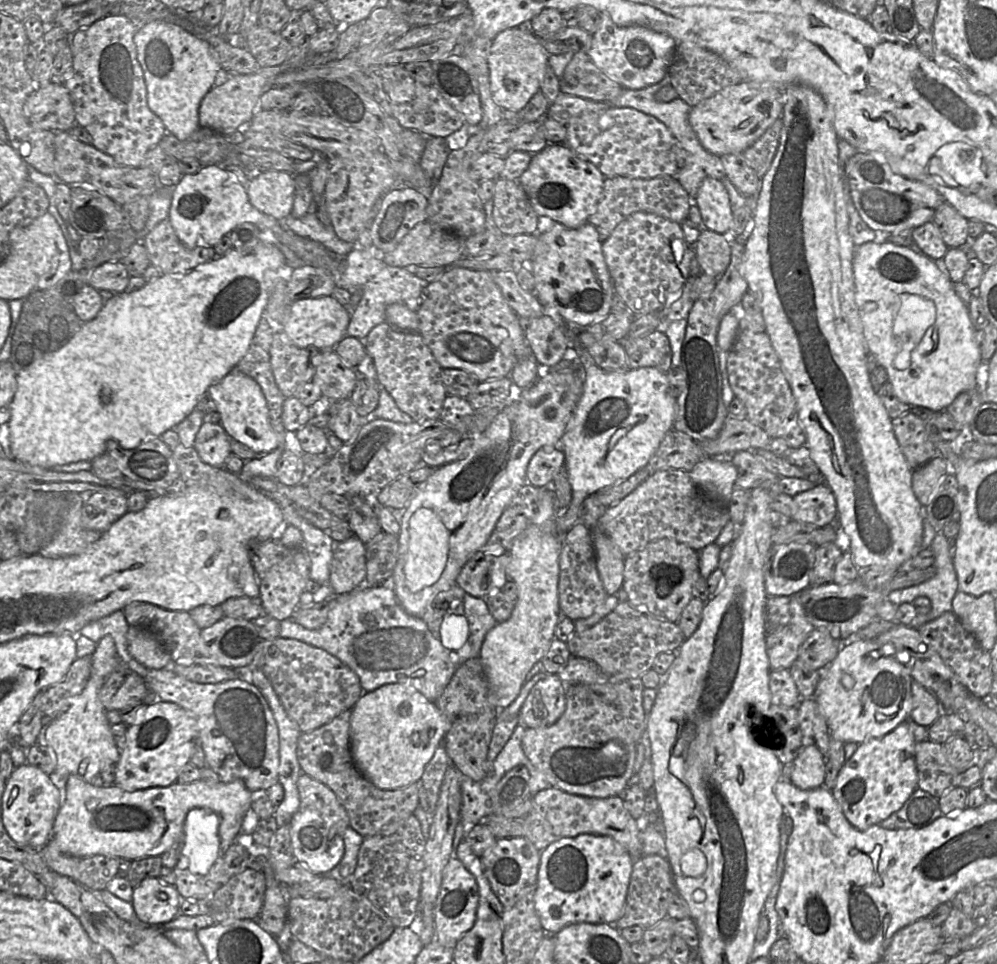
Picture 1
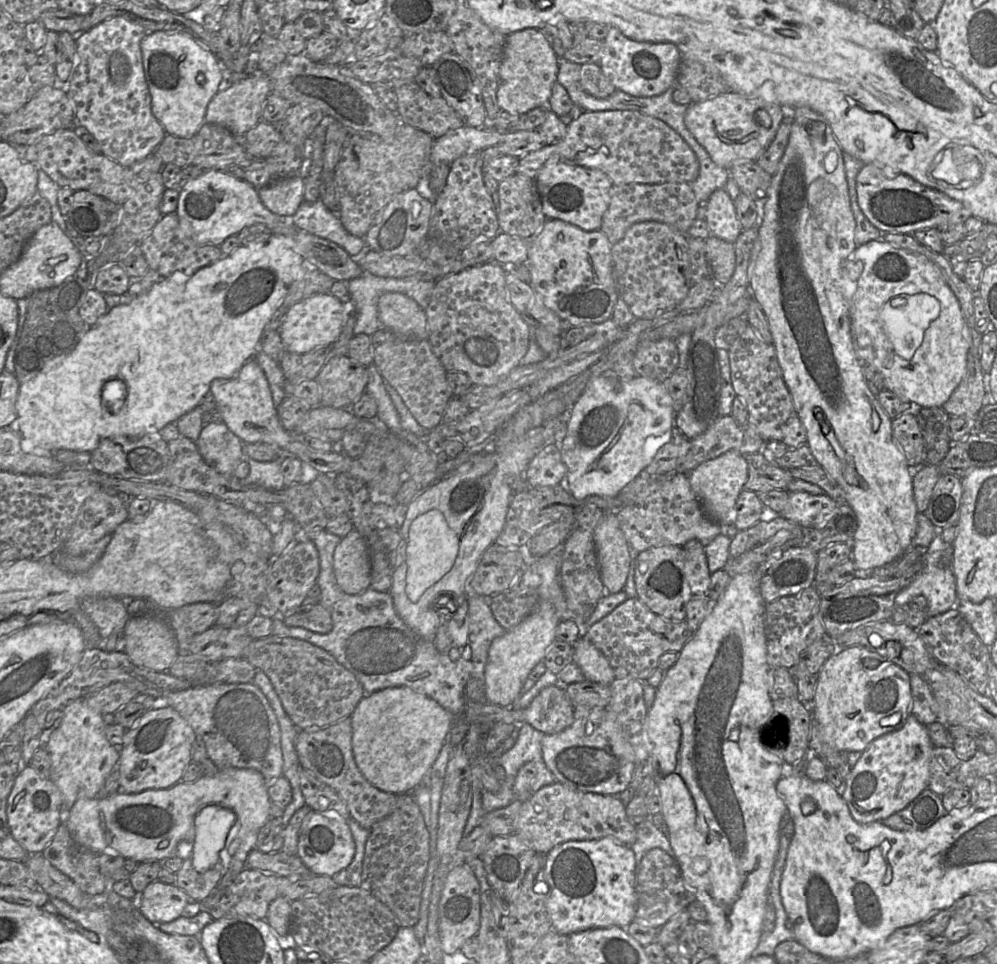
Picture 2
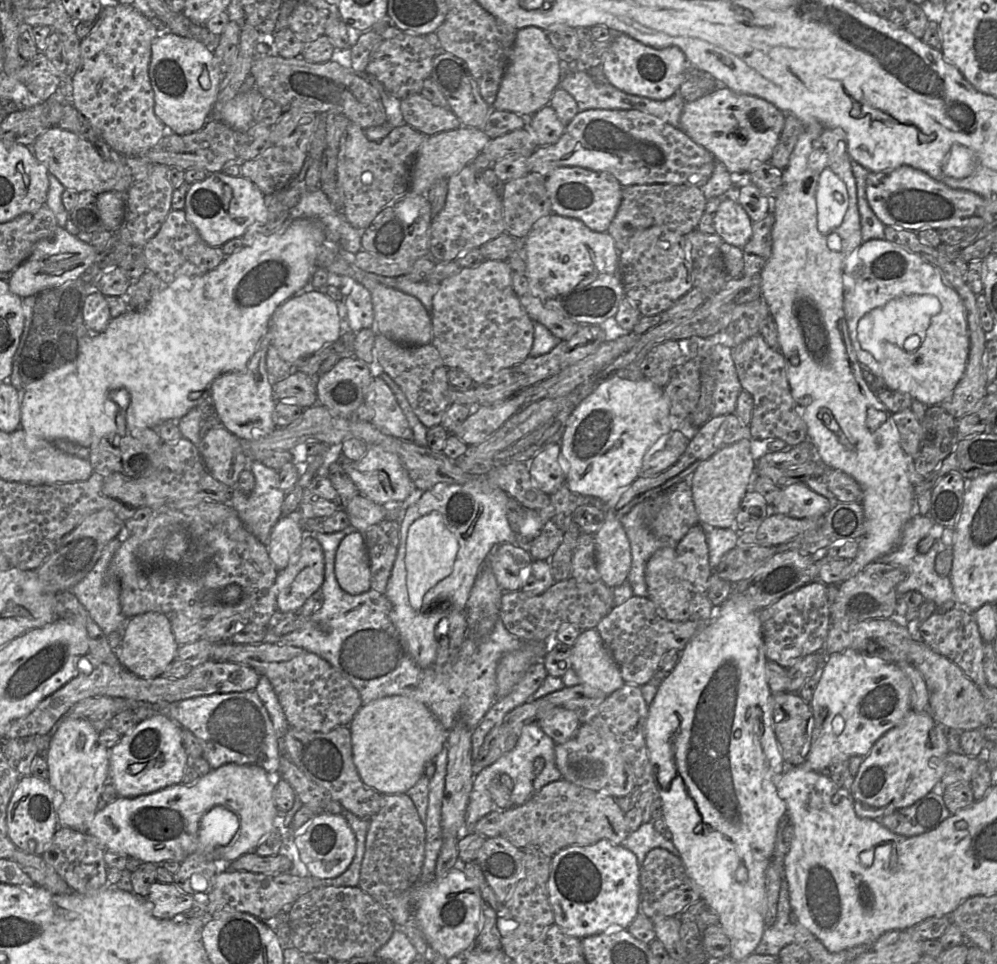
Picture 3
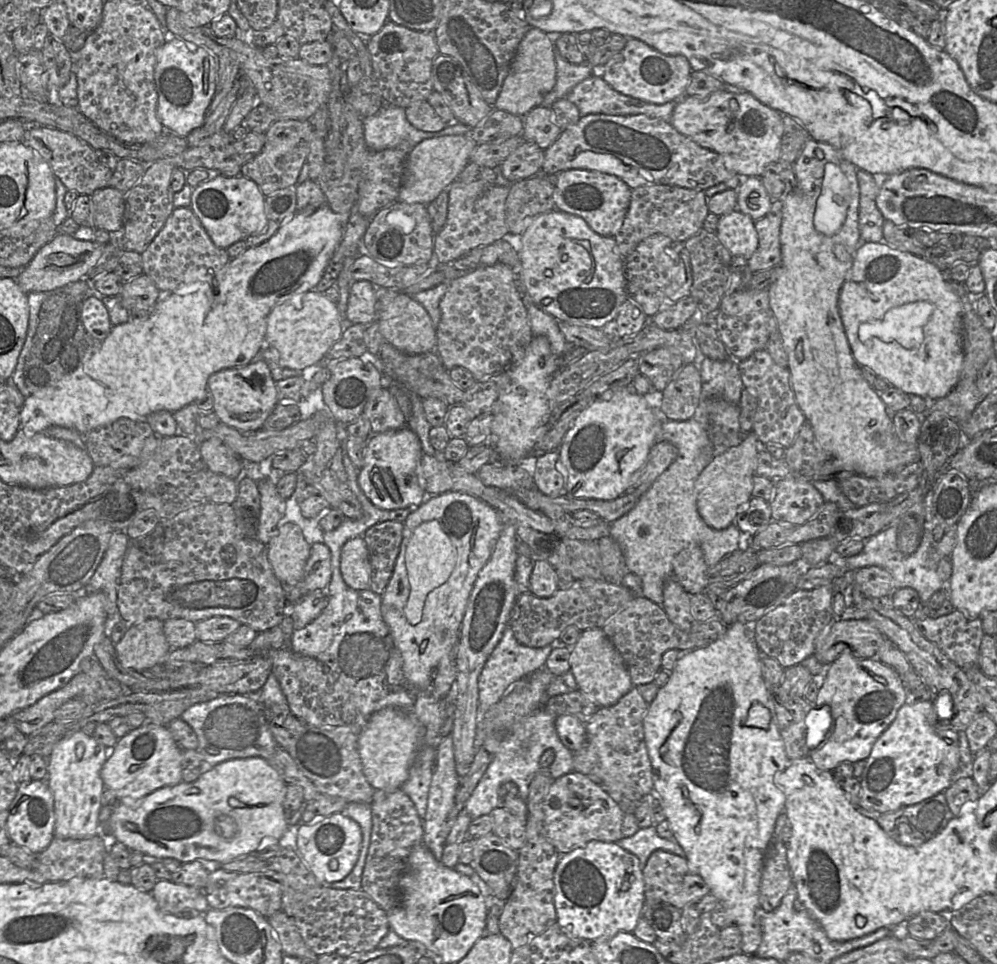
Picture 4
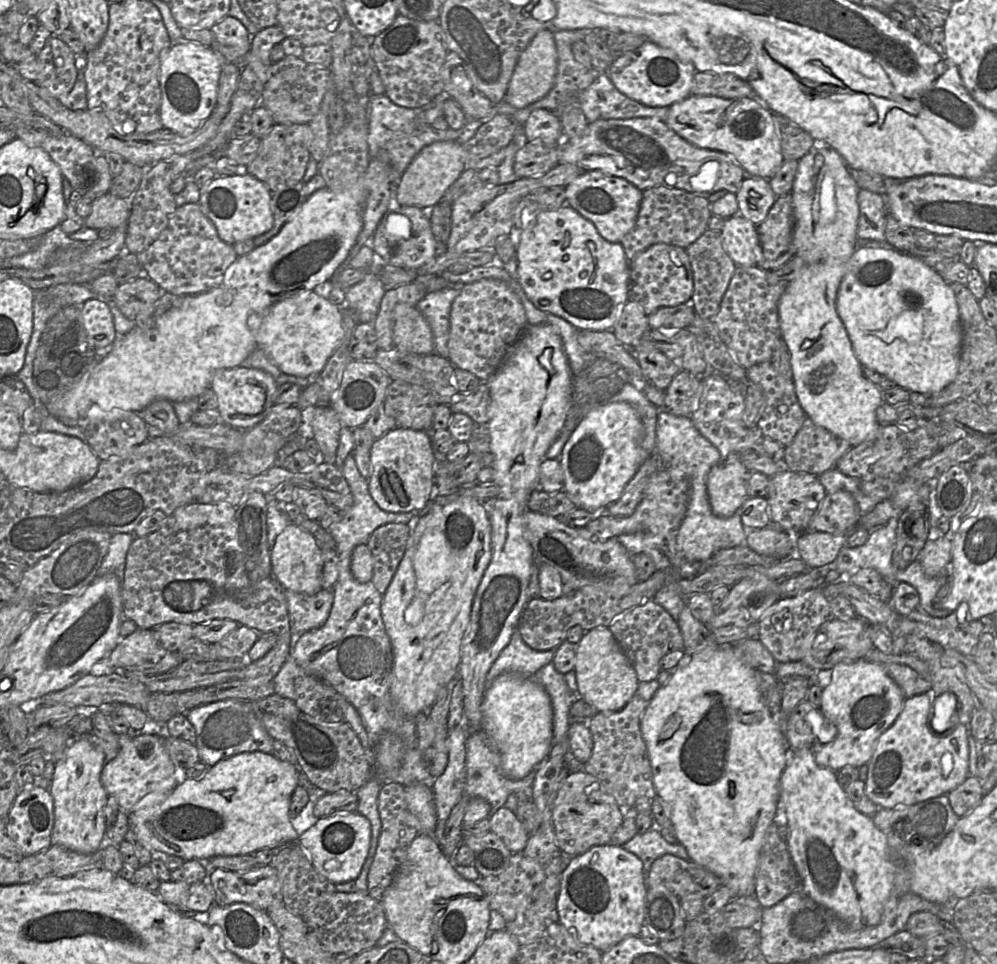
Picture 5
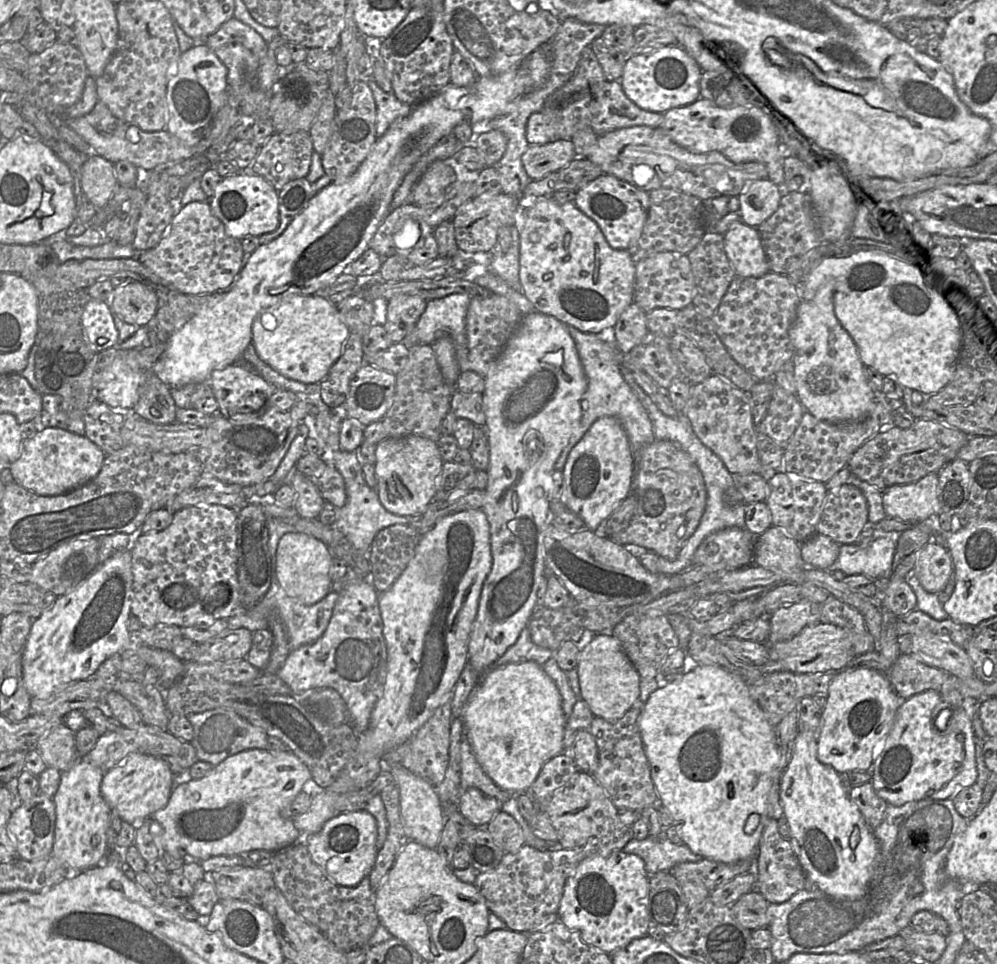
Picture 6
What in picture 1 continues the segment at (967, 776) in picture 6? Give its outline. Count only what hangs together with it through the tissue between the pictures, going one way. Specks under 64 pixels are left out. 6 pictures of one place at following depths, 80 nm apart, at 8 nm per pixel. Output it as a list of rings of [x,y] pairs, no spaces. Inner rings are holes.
[[[905,721],[885,736],[869,739],[859,744],[852,757],[840,768],[831,793],[852,827],[859,831],[865,831],[872,825],[878,825],[891,814],[898,811],[917,789],[916,743],[910,729],[910,721]]]

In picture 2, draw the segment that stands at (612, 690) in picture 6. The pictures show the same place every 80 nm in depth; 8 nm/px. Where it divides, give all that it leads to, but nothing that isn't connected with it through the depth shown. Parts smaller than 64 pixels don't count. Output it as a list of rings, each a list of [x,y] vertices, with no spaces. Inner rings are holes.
[[[581,636],[573,645],[573,662],[580,668],[586,681],[610,686],[616,679],[607,658],[587,639]]]

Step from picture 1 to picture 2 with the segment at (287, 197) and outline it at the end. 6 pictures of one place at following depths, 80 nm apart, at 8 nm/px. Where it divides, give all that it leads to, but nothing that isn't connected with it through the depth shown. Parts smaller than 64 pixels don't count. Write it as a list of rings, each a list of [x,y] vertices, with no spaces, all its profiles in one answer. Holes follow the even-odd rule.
[[[291,176],[258,189],[262,203],[274,214],[291,217],[304,201],[304,180]]]

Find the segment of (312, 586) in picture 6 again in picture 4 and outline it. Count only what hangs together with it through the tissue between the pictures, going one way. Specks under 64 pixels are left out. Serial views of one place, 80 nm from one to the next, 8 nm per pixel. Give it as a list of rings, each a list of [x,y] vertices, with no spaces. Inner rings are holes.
[[[283,522],[267,548],[268,560],[280,582],[290,586],[299,583],[311,551],[302,529],[294,523]]]

